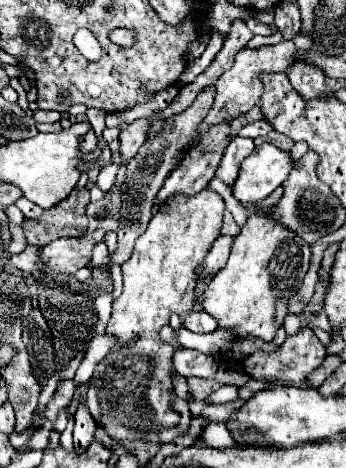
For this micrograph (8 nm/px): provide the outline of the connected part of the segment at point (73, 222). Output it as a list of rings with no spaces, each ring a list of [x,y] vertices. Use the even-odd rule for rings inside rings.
[[[73,188],[69,198],[59,206],[45,210],[39,218],[25,218],[21,228],[27,244],[43,248],[61,236],[83,236],[87,230],[85,206],[89,204],[89,190]]]

